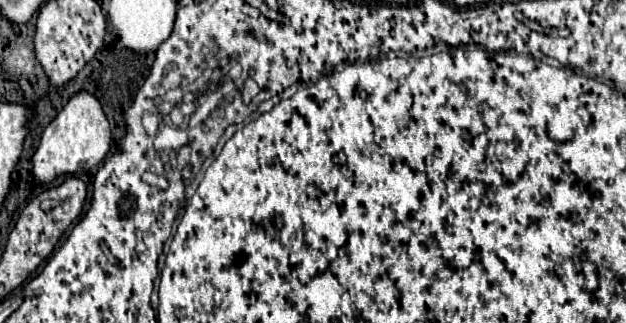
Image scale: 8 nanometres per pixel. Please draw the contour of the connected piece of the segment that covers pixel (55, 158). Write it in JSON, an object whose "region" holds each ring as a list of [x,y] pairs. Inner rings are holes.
{"region":[[[81,91],[75,97],[71,97],[69,103],[63,107],[63,111],[59,111],[59,115],[43,129],[39,147],[31,157],[33,181],[49,183],[57,175],[87,173],[105,159],[109,143],[111,143],[111,129],[101,109],[101,103],[91,93]]]}

